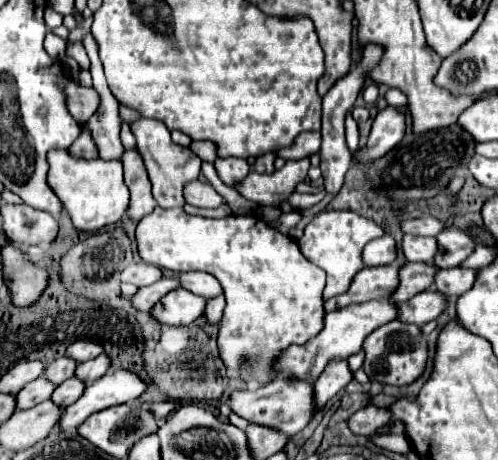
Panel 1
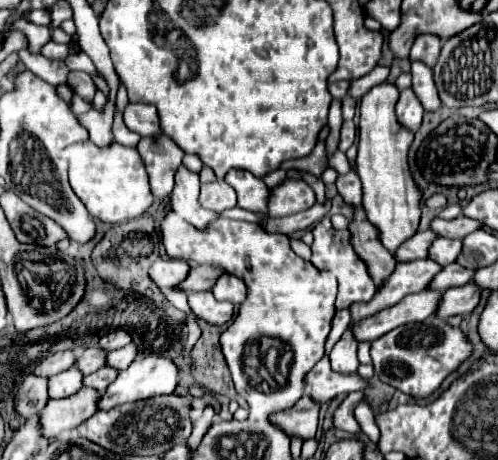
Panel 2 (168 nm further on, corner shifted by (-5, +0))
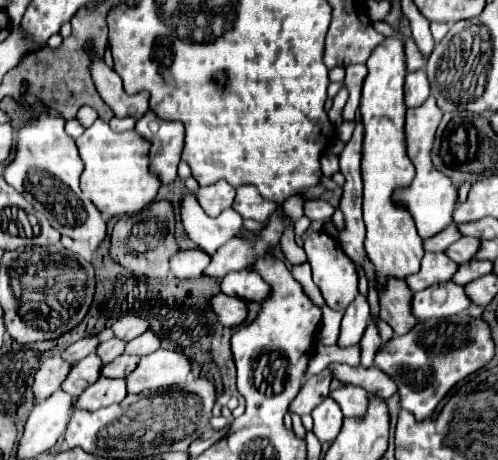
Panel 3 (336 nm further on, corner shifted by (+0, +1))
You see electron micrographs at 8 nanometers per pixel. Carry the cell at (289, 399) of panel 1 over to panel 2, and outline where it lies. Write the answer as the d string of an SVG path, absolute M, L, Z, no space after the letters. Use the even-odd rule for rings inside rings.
M324 355L314 371L310 371L310 377L306 377L306 389L310 389L310 395L318 399L320 403L328 403L336 395L350 393L350 391L366 391L368 381L362 379L358 373L338 373L330 367L328 357Z

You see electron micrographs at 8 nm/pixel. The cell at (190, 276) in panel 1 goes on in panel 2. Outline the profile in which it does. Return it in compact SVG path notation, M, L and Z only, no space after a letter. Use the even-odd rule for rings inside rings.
M226 273L214 285L214 297L216 299L228 299L230 303L238 305L246 299L246 283L240 277Z

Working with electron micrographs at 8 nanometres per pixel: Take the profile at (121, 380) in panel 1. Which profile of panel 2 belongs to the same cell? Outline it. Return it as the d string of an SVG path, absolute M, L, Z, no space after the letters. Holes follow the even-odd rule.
M146 355L136 359L128 369L118 373L118 379L102 395L100 409L150 399L156 395L174 393L178 385L178 367L160 355Z

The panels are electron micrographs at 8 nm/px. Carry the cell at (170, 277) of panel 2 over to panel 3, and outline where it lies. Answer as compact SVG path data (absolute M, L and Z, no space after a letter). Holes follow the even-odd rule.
M179 250L169 260L171 272L179 280L199 278L207 268L207 264L209 264L209 254L205 254L203 250Z

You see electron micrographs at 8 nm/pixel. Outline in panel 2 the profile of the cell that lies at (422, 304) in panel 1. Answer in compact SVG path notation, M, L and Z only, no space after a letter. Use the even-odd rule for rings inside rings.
M468 283L462 287L448 289L442 297L442 307L438 307L438 317L450 317L450 315L466 315L472 313L482 297L482 287L476 283Z

